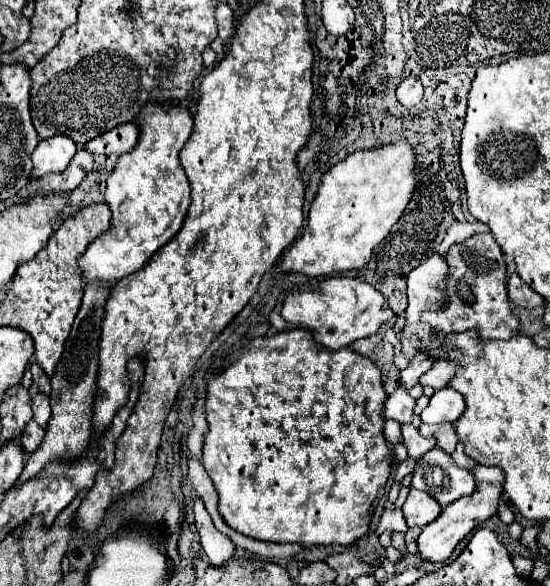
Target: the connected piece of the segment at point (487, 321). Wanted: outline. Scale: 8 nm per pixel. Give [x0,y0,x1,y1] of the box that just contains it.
[423,233,519,339]

